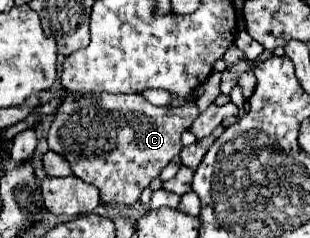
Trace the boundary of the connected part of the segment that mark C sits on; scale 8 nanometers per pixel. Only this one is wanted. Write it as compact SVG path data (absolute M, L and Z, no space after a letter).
M101 92L101 94L79 94L79 96L77 94L67 94L67 98L59 106L59 110L55 112L53 124L51 124L49 134L47 134L47 144L49 144L49 148L53 152L61 154L71 164L71 170L73 170L75 176L79 176L81 180L87 180L89 184L93 184L93 186L99 188L101 202L103 204L109 204L109 206L113 206L113 204L127 204L129 206L129 204L133 204L133 202L139 200L143 188L147 188L151 184L151 180L161 174L161 170L165 168L165 164L171 162L179 154L179 150L183 146L181 144L181 134L183 134L183 130L189 128L189 124L193 124L193 120L197 116L199 116L199 110L197 110L197 104L195 102L189 102L185 106L165 106L165 108L159 108L159 106L153 106L151 102L147 102L141 94L109 94L109 92Z

